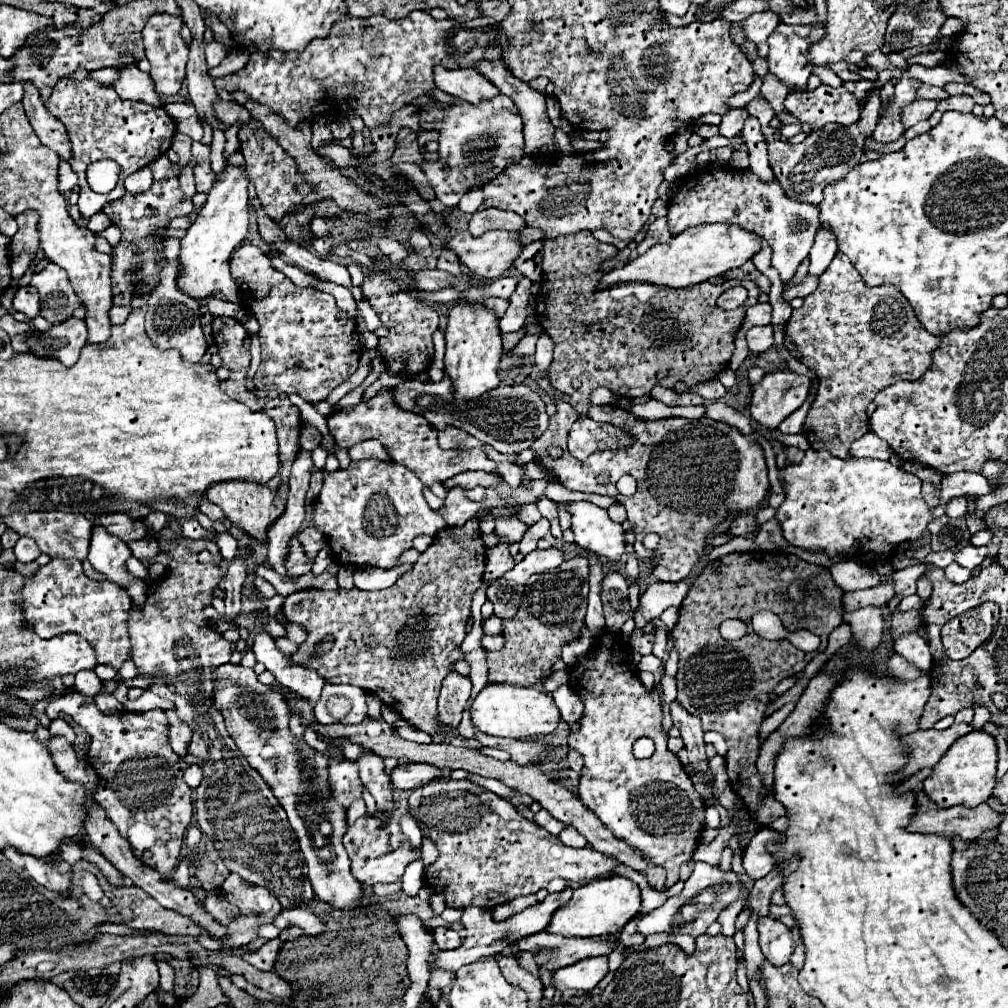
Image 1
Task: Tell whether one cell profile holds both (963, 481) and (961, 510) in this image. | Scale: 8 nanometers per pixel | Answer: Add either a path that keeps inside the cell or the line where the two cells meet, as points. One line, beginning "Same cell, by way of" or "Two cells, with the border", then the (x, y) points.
Two cells, with the border (945, 515), (947, 504), (953, 498), (968, 499)

